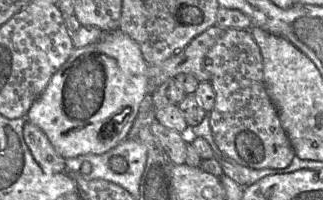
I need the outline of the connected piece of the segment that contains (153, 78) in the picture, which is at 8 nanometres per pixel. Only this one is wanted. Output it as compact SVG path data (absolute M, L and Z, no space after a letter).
M211 26L167 60L149 65L147 93L152 94L167 79L181 73L211 83L215 103L210 127L224 159L251 169L282 169L291 164L296 154L266 91L263 59L251 30Z

